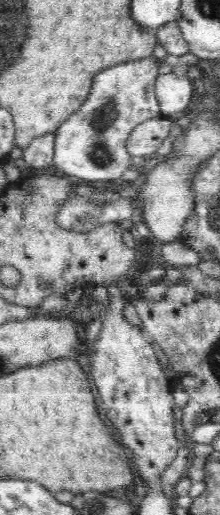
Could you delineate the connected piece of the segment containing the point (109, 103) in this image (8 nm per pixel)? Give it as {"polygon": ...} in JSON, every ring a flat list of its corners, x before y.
{"polygon":[[151,56,101,72,86,102,56,130,52,169,82,179,86,184,119,179,130,166,126,144,131,131,138,124,161,116,154,83,160,76,159,68,173,61,171,56,165,61,157,61]]}

